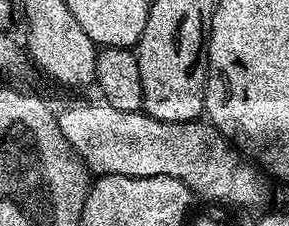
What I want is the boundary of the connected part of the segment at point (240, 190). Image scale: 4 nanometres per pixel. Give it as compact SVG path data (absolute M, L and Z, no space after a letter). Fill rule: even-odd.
M104 102L96 103L77 104L74 108L57 112L63 138L71 142L90 173L179 178L194 197L218 200L221 204L238 204L241 210L266 207L269 184L264 180L262 169L243 158L242 153L212 124L200 119L159 122L144 110L128 112L115 110L115 106Z

